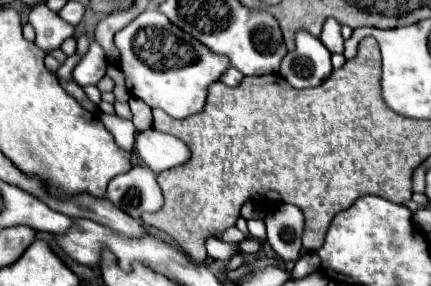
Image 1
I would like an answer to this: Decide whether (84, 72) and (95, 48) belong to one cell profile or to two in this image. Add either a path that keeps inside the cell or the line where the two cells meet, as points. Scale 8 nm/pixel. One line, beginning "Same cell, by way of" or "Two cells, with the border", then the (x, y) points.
Same cell, by way of (90, 60)

